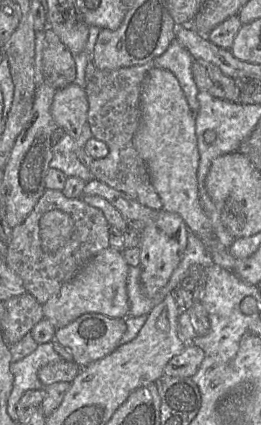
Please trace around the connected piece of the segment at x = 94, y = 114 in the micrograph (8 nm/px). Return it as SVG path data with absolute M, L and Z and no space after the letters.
M153 61L113 70L97 70L86 81L84 89L88 99L87 124L92 137L106 143L109 149L107 156L93 160L88 167L89 171L95 179L127 194L140 204L159 211L162 209L161 199L150 181L145 162L133 144L141 118L142 85L148 72L155 67Z

